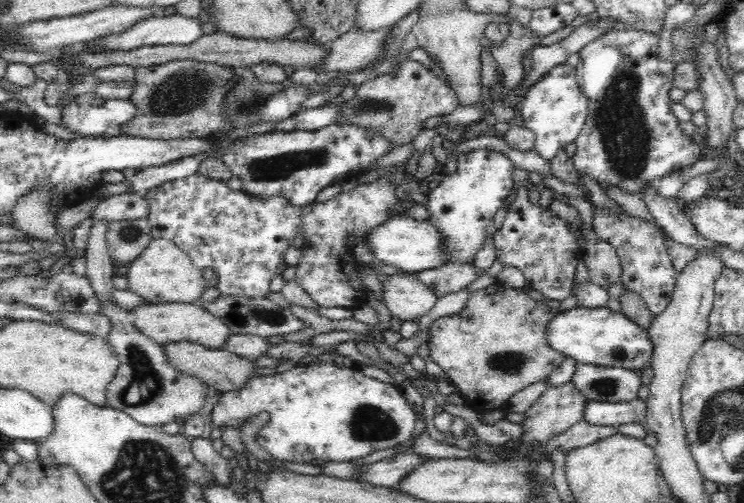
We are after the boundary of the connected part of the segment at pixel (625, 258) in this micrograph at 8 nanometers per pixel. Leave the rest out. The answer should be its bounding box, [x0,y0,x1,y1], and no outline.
[590,207,679,316]

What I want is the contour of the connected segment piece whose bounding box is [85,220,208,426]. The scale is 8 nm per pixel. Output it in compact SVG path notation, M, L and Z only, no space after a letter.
M98 220L91 225L89 241L86 246L87 260L85 277L90 282L91 291L96 297L99 314L108 319L110 332L108 342L118 356L119 365L114 380L110 382L106 393L106 407L120 410L130 415L138 424L146 426L163 425L172 422L176 416L186 416L196 412L207 397L206 383L202 380L178 371L166 360L163 346L141 334L130 320L129 310L114 301L115 287L111 283L114 274L113 262L107 251L105 232L107 223Z

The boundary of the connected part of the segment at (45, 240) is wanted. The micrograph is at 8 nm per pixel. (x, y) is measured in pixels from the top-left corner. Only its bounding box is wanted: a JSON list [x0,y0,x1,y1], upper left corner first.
[10,188,56,244]

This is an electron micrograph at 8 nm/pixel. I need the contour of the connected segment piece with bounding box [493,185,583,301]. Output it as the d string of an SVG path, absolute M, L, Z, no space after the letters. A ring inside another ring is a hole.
M518 185L510 203L506 205L506 216L497 234L493 235L495 260L506 268L516 268L525 276L525 284L534 288L548 300L566 300L577 264L583 258L574 235L564 228L560 220L552 220L552 212L543 210L538 203L528 201L528 190Z

